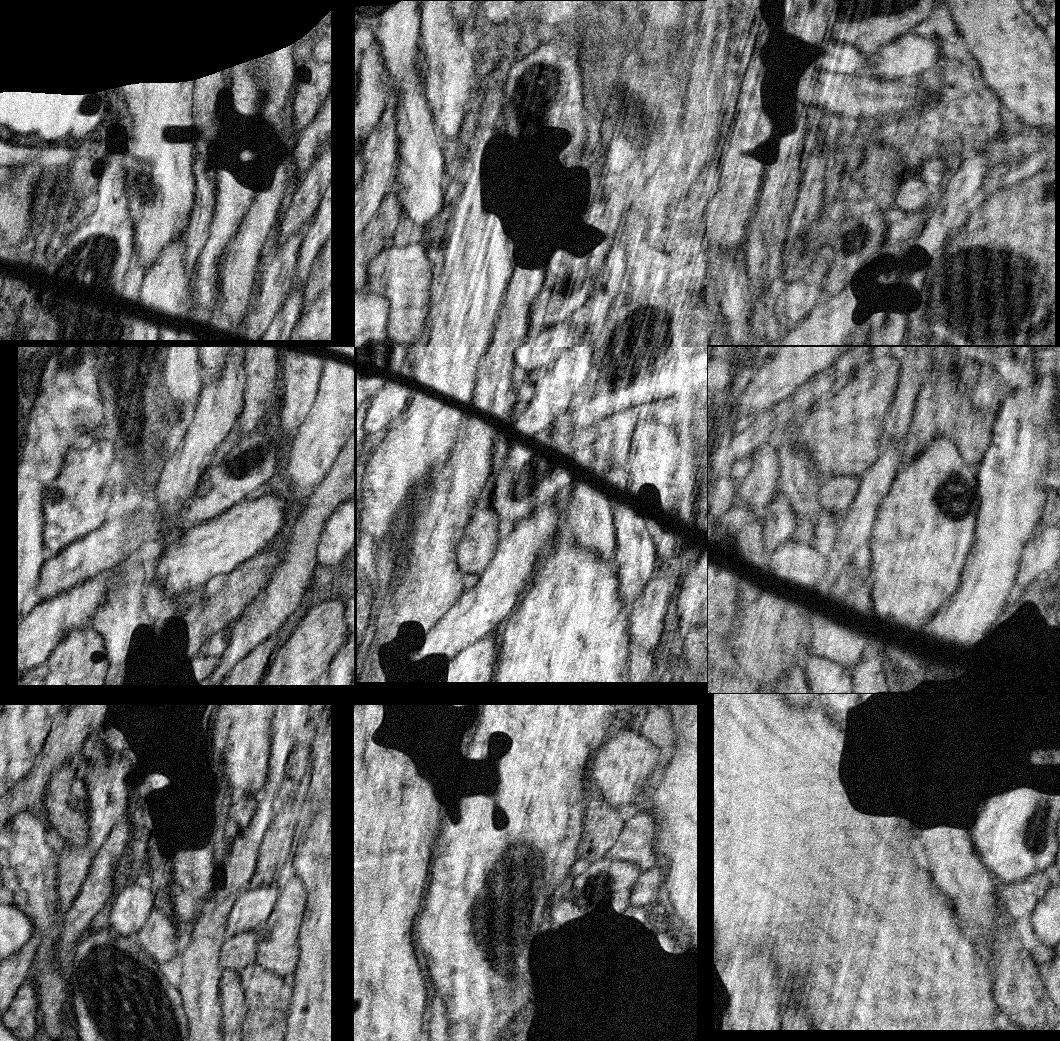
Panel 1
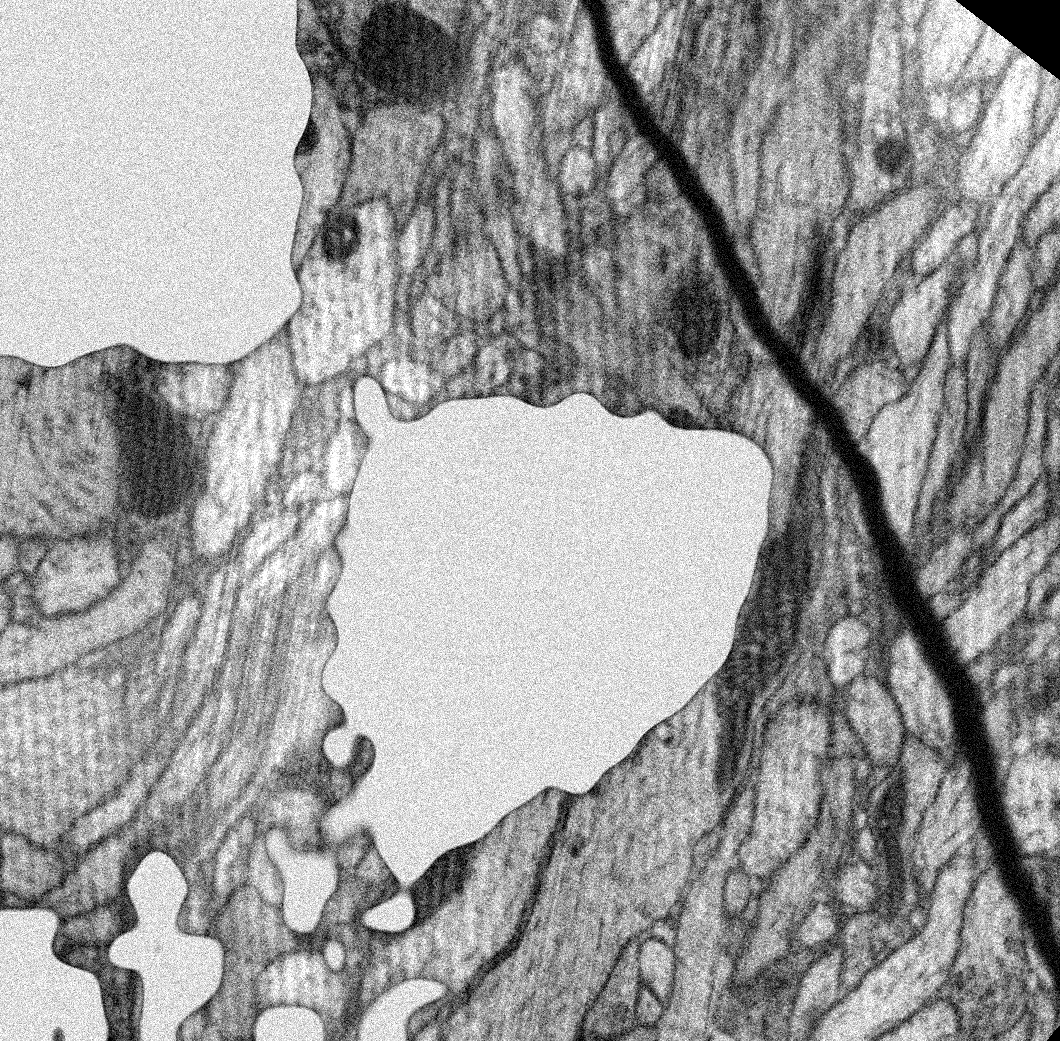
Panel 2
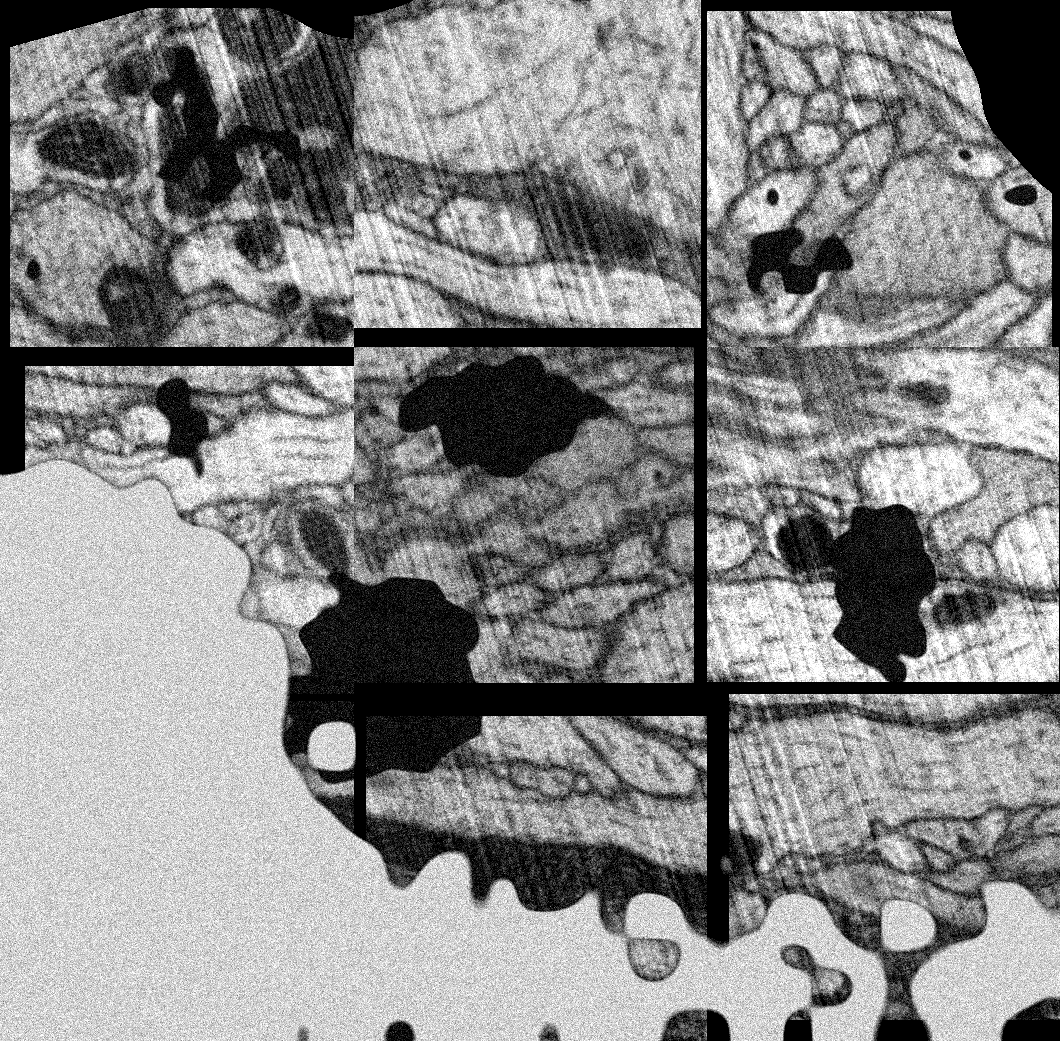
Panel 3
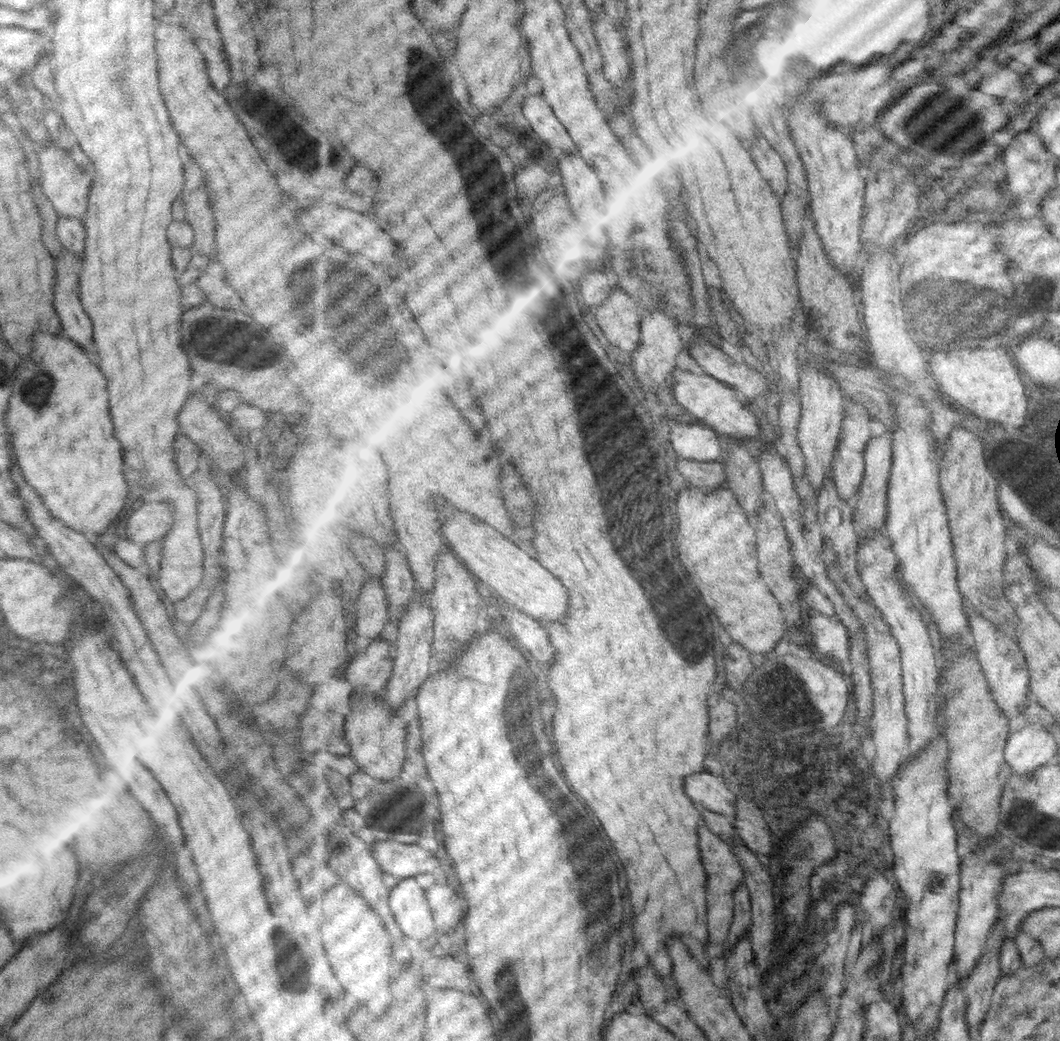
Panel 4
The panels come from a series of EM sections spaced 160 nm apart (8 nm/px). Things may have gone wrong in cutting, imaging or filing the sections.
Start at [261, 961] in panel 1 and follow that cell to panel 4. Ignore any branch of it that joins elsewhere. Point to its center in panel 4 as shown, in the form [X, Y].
[726, 872]

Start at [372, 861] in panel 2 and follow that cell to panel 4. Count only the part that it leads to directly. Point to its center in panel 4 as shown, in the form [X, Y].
[449, 909]

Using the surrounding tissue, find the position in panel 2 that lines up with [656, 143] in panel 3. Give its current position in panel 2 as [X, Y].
[65, 485]

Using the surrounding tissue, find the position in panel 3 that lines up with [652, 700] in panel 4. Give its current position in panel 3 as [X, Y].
[782, 801]

